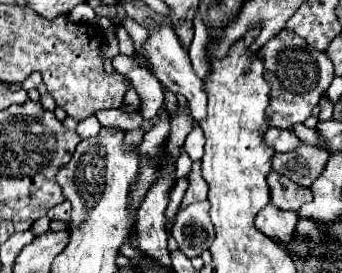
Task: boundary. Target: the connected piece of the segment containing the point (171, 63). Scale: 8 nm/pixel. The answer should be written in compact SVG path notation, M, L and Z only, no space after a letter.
M149 22L149 38L143 42L141 48L135 50L135 56L141 56L149 62L151 72L155 74L155 78L169 90L169 92L179 92L187 98L191 114L195 120L203 120L203 116L207 116L207 94L203 92L203 80L195 76L189 54L183 52L179 38L175 36L175 32L163 24L163 22Z

